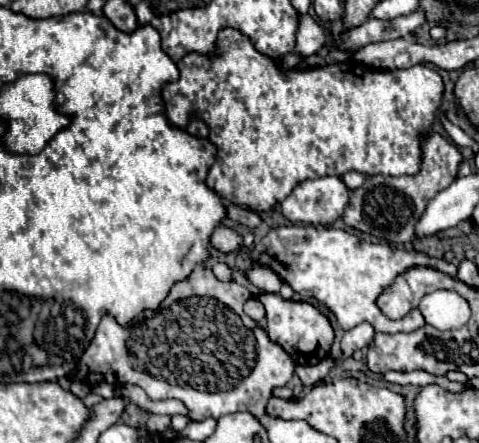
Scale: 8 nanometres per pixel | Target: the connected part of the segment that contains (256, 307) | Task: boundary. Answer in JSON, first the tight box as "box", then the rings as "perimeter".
{"box":[244,297,264,323],"perimeter":[[[250,297],[250,299],[246,301],[244,311],[246,311],[246,315],[252,317],[256,323],[264,323],[264,307],[262,307],[262,303],[260,303],[258,299]]]}

